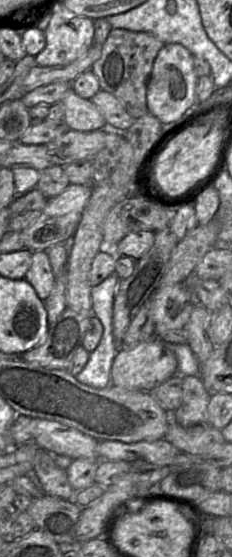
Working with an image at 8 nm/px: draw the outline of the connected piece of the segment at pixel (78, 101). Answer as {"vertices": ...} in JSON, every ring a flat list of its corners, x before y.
{"vertices":[[70,88,61,99,64,105,63,121,68,129,76,131,94,131,107,124,99,109,90,99,78,96]]}

